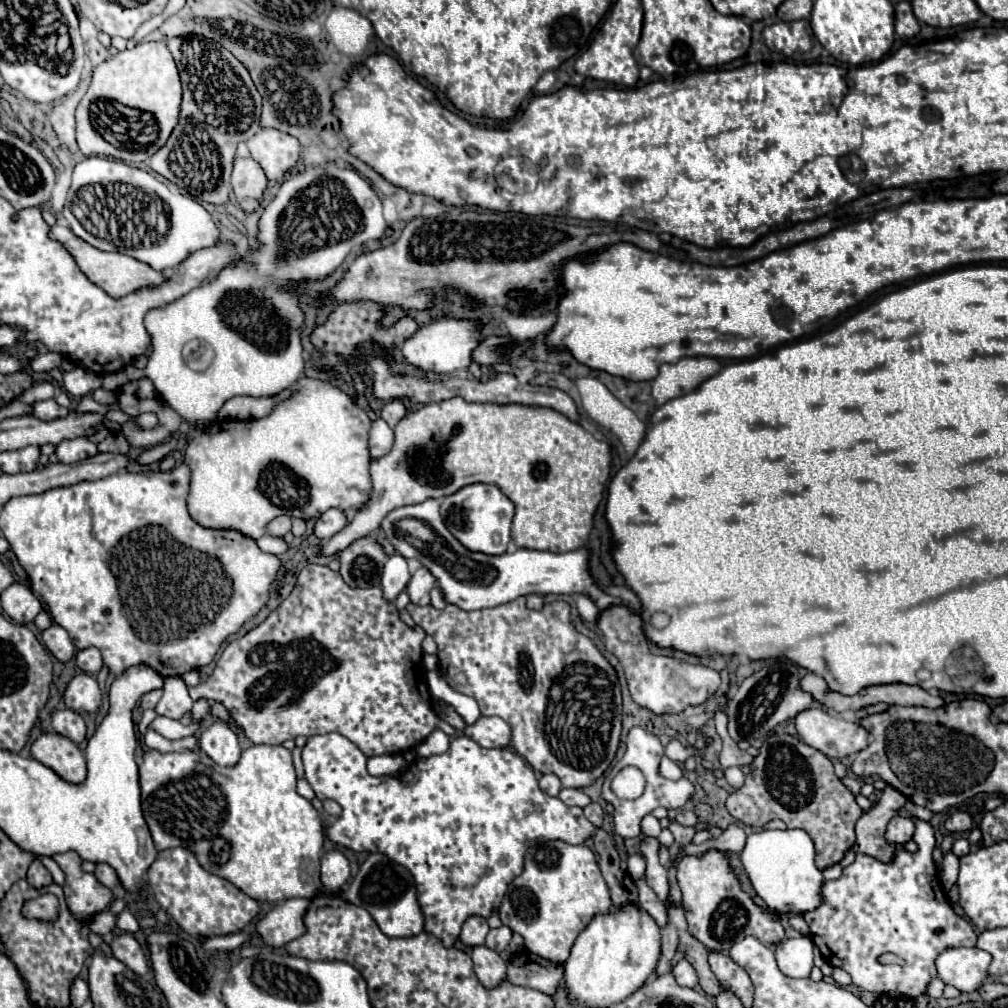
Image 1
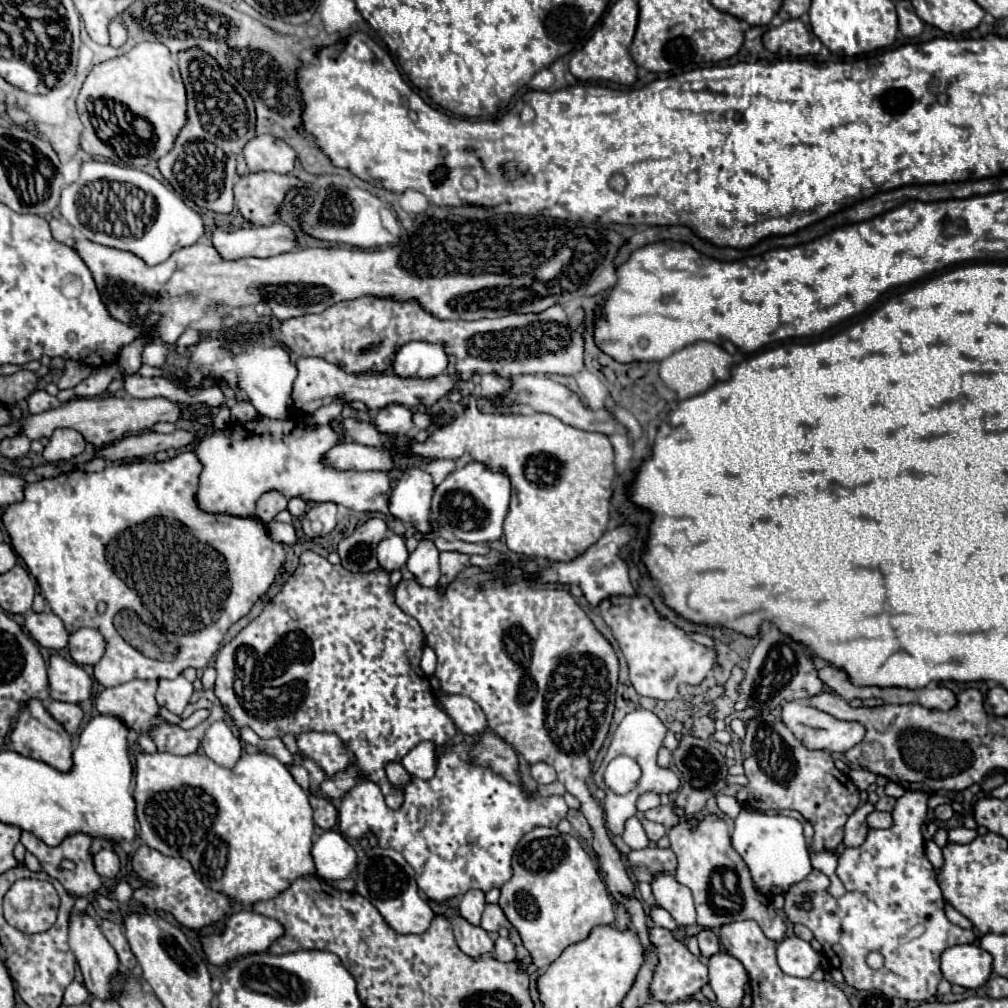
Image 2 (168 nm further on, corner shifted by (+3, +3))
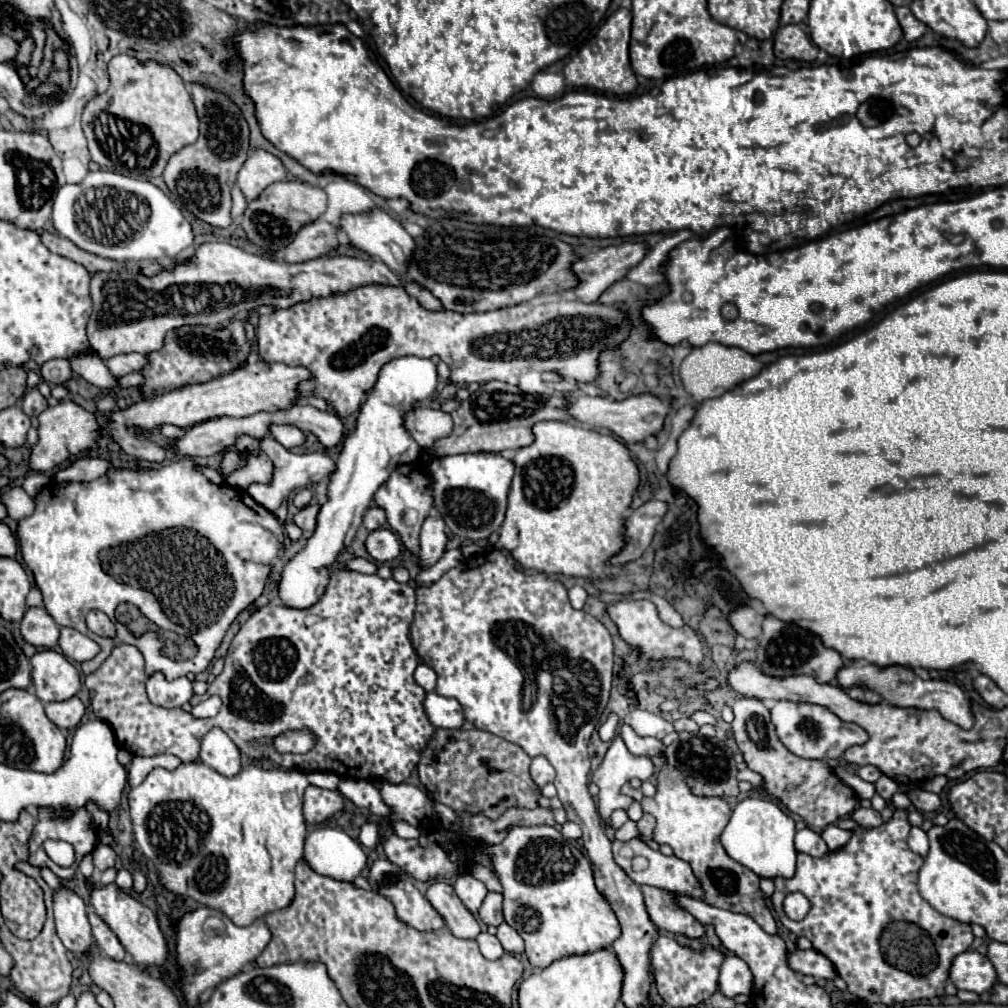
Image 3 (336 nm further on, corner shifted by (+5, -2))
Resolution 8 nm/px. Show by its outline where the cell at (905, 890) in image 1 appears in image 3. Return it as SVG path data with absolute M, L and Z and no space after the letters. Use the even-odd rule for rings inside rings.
M896 810L890 822L878 828L856 830L846 846L832 850L822 858L798 854L798 868L794 876L790 880L778 876L778 880L774 880L776 890L772 894L772 904L776 914L780 916L780 922L796 936L806 936L812 942L814 950L830 958L836 966L838 976L846 980L848 990L854 996L890 1006L942 996L954 956L966 952L974 940L970 924L936 912L918 894L916 874L924 860L908 848L906 838L910 828L912 826L908 822L906 810ZM790 892L800 892L810 900L810 912L800 922L790 920L782 910L782 902Z

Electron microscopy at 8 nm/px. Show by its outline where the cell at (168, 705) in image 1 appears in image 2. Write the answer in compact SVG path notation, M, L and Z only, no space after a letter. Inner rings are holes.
M178 675L172 681L160 679L158 691L156 691L156 701L158 701L160 707L166 707L168 711L172 711L176 715L182 715L182 711L186 709L192 693L194 693L192 683L186 681L182 675Z

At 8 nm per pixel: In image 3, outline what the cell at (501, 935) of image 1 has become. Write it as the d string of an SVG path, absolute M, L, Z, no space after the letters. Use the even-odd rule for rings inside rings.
M488 892L486 900L482 902L482 908L478 910L478 914L480 914L480 918L486 924L500 926L504 922L504 916L502 916L502 894L500 892Z

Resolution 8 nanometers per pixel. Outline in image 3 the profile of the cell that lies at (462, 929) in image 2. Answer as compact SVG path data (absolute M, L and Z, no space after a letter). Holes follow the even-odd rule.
M432 882L426 892L428 902L440 912L446 920L450 932L458 938L476 938L480 934L480 924L472 916L472 912L458 900L454 888L446 882Z

